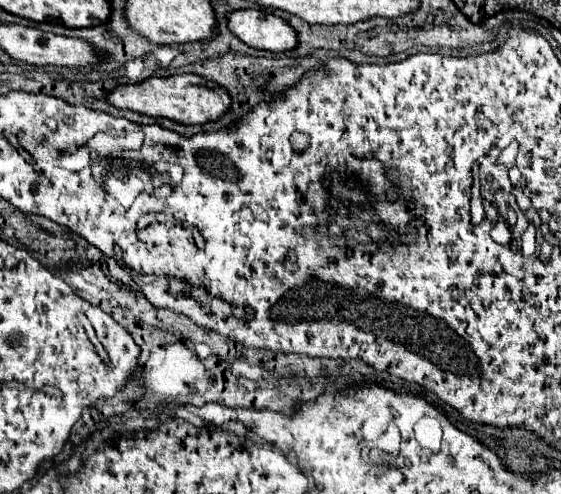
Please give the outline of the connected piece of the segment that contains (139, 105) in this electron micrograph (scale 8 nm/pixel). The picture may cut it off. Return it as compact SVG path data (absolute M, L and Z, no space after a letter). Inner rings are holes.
M171 75L171 77L149 77L143 83L121 85L107 95L109 103L119 109L131 109L147 117L167 117L183 125L205 125L217 121L231 109L231 95L221 85L201 75Z

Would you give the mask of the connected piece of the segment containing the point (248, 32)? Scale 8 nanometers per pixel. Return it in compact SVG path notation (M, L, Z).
M243 9L229 15L229 29L247 45L267 51L291 51L297 47L297 33L287 21L271 11Z

